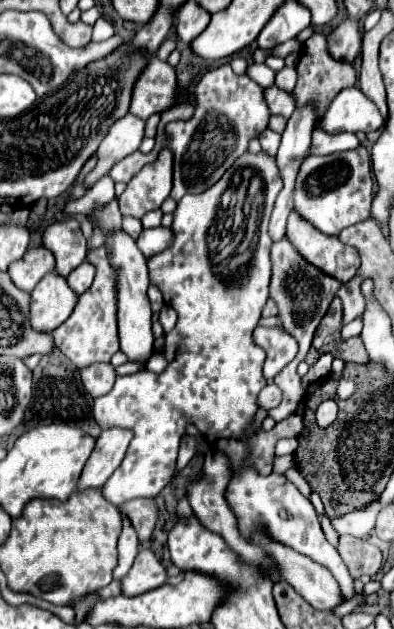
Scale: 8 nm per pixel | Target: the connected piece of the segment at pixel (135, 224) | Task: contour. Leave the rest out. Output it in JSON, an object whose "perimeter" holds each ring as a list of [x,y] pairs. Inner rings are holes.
{"perimeter":[[[123,216],[122,220],[122,229],[133,239],[138,239],[143,230],[141,220],[130,216]]]}

